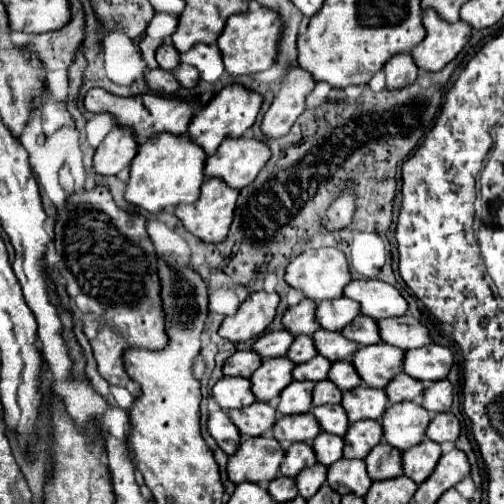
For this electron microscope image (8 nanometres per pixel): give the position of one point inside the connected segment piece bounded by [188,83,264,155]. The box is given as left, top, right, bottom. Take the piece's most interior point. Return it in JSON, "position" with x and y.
{"position":[232,112]}

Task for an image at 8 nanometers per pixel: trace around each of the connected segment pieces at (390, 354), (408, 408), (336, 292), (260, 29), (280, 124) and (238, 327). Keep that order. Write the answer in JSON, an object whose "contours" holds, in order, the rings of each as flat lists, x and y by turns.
{"contours":[[[376,343,360,347,352,355,350,363,354,365,356,373,368,387,384,389,390,383,390,379,400,371,402,359,404,359,402,349,392,349,392,345]],[[412,401,386,407,382,415,382,437,392,447,406,451,424,439,430,415]],[[322,247,322,249,310,249,298,255,290,265,286,267,284,281,292,287,304,293,304,297,312,301,322,301,322,299,338,299,342,297,344,287,350,281,350,271,348,271,348,261,342,251,332,249,332,247]],[[258,7,256,11,232,15,222,35,218,37,218,47,222,51,226,71,232,77,242,77,242,75,254,75,270,69,278,57,278,43,282,37,282,29,284,29,282,17,268,7]],[[292,65,282,79,280,91,276,93,270,109,262,119,262,131,270,137,282,137,290,131,290,125,304,113,306,97,314,91,314,77,300,65]],[[258,291,248,295,246,301,240,305,238,313,222,321,218,331,220,337,232,343,242,343,262,335,264,329,272,323,278,303,280,303,278,293]]]}

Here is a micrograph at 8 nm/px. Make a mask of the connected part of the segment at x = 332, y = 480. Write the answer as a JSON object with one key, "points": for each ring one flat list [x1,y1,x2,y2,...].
{"points":[[340,459,332,463,328,467,326,481,336,493,344,495,346,489,348,493,354,493,358,497,364,497,372,485,362,459]]}

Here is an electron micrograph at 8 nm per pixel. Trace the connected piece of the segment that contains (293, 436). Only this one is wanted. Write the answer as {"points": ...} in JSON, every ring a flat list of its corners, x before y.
{"points":[[312,413,304,415,288,415,278,417,276,425,272,427,272,437,276,437,280,443,296,443,296,441,312,441,320,433,320,427]]}

